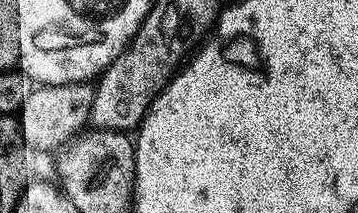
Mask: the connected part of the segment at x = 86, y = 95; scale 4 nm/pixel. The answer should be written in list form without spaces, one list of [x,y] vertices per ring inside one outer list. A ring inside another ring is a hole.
[[[91,82],[33,86],[30,97],[26,97],[26,105],[22,105],[18,113],[24,142],[33,152],[55,152],[63,143],[68,143],[89,126],[95,93],[96,88]]]

